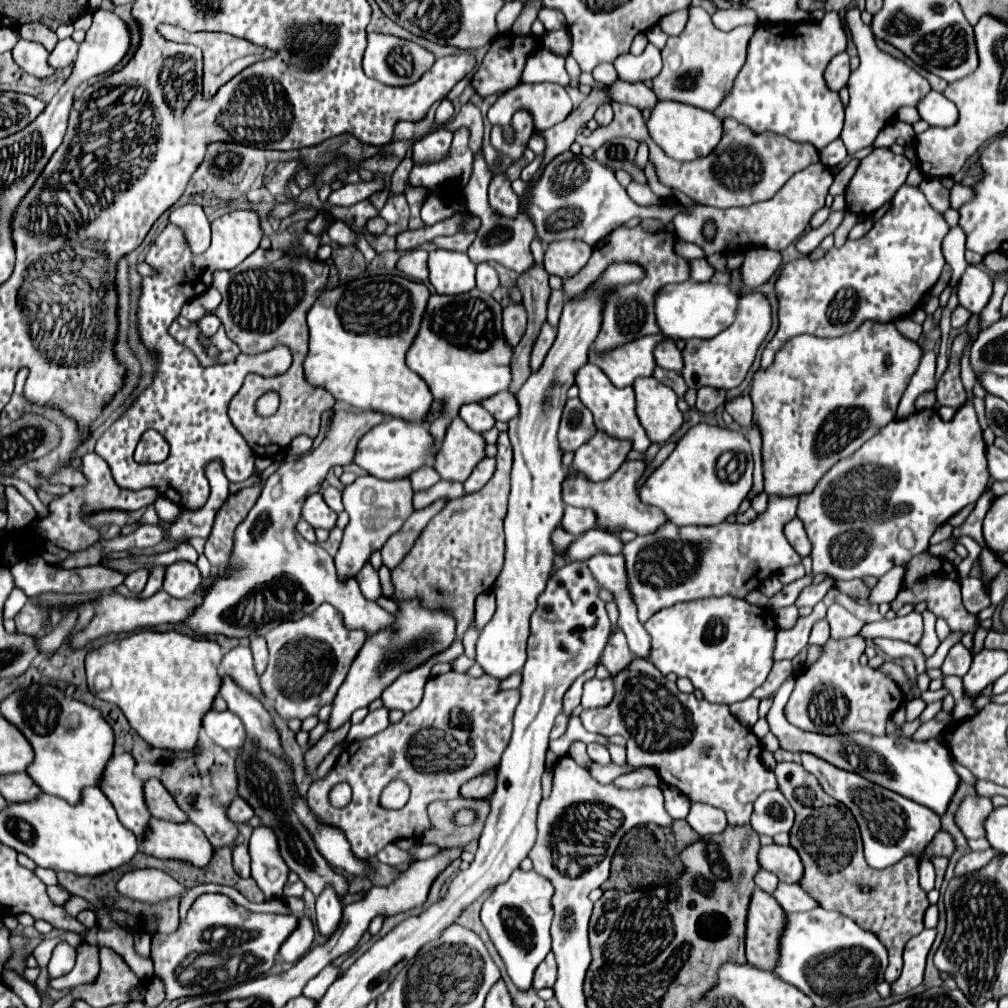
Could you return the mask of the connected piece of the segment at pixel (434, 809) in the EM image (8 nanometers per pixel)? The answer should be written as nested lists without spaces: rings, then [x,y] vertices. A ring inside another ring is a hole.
[[[455,800],[434,801],[429,806],[429,820],[431,830],[427,830],[417,842],[419,844],[435,844],[439,848],[445,848],[449,844],[467,846],[471,840],[477,840],[483,830],[483,822],[489,814],[489,800]],[[467,808],[477,814],[475,822],[469,826],[458,826],[454,823],[454,815],[459,810]]]

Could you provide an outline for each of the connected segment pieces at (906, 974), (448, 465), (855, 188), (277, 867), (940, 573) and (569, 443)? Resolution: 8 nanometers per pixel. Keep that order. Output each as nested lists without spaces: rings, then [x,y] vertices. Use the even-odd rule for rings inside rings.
[[[923,930],[915,938],[911,938],[905,946],[903,954],[903,970],[899,978],[891,984],[891,994],[905,994],[913,988],[917,988],[923,982],[923,970],[925,970],[925,960],[931,950],[931,944],[935,940],[935,930]]]
[[[453,418],[447,426],[447,434],[437,452],[433,468],[443,480],[465,482],[469,478],[469,472],[477,466],[477,460],[485,456],[483,448],[485,440],[481,438],[481,434],[465,428],[465,424],[461,424],[461,418]]]
[[[875,148],[867,158],[861,160],[855,176],[851,178],[845,198],[847,198],[847,210],[857,216],[869,216],[875,210],[879,210],[883,204],[893,200],[893,194],[905,184],[905,178],[911,170],[911,162],[905,160],[905,156],[893,154],[889,148]]]
[[[257,826],[249,840],[249,854],[251,878],[263,890],[265,898],[271,900],[273,896],[283,896],[283,884],[287,882],[289,868],[285,868],[285,862],[277,852],[277,838],[273,832]]]
[[[921,554],[921,556],[915,556],[907,564],[903,584],[901,584],[901,592],[891,602],[891,610],[897,612],[907,602],[919,604],[923,600],[927,602],[929,610],[933,610],[933,614],[937,618],[943,618],[949,624],[951,630],[963,630],[963,632],[975,632],[977,630],[977,616],[965,612],[965,608],[961,604],[961,584],[959,584],[957,570],[951,562],[937,558],[937,556],[931,556],[931,554]]]
[[[579,398],[567,400],[563,408],[563,418],[559,426],[559,448],[561,452],[575,452],[585,440],[589,440],[595,432],[591,412],[581,404]]]

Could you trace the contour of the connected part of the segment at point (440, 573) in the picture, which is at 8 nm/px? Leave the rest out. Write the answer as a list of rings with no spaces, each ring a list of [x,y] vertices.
[[[507,432],[497,438],[497,468],[493,478],[479,492],[449,502],[423,530],[413,550],[401,566],[391,572],[395,596],[399,600],[419,596],[427,608],[445,608],[457,620],[457,640],[463,638],[475,616],[475,598],[489,590],[504,564],[505,535],[503,523],[507,512],[509,472],[513,450]]]

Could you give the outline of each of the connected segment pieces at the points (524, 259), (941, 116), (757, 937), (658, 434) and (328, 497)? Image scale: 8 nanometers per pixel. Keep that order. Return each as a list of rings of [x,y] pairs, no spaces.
[[[467,200],[467,208],[471,214],[475,214],[481,220],[481,228],[477,230],[477,238],[469,248],[469,258],[479,264],[479,262],[497,262],[509,270],[515,270],[517,274],[523,274],[533,266],[533,256],[529,250],[529,244],[535,236],[535,226],[533,220],[529,218],[527,212],[517,212],[515,218],[505,218],[499,212],[491,208],[491,204],[481,204],[481,200]]]
[[[931,90],[917,102],[917,112],[921,120],[929,122],[931,126],[949,126],[957,120],[957,108],[951,100],[947,100],[941,92]]]
[[[755,888],[747,910],[745,932],[749,964],[773,970],[773,964],[777,962],[777,936],[781,936],[781,928],[785,928],[783,908],[771,894]]]
[[[637,378],[633,382],[637,418],[651,442],[667,442],[683,424],[677,408],[677,394],[655,378]]]
[[[327,486],[325,490],[323,490],[323,500],[327,502],[327,506],[333,510],[333,512],[343,512],[343,502],[341,502],[341,492],[337,490],[337,488],[331,488],[331,486]]]

